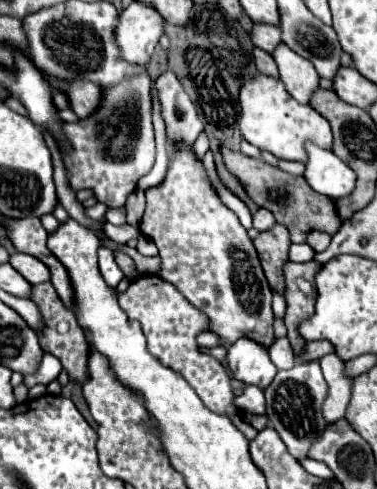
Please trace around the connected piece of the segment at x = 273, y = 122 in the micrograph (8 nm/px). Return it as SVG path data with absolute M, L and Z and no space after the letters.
M255 75L253 81L245 81L241 85L241 117L239 117L239 129L241 135L261 151L273 153L277 159L285 161L301 161L305 163L305 141L313 141L315 145L329 149L333 147L333 133L331 125L325 117L321 117L313 107L297 103L293 97L289 97L285 85L281 85L279 79L267 77L267 75Z

